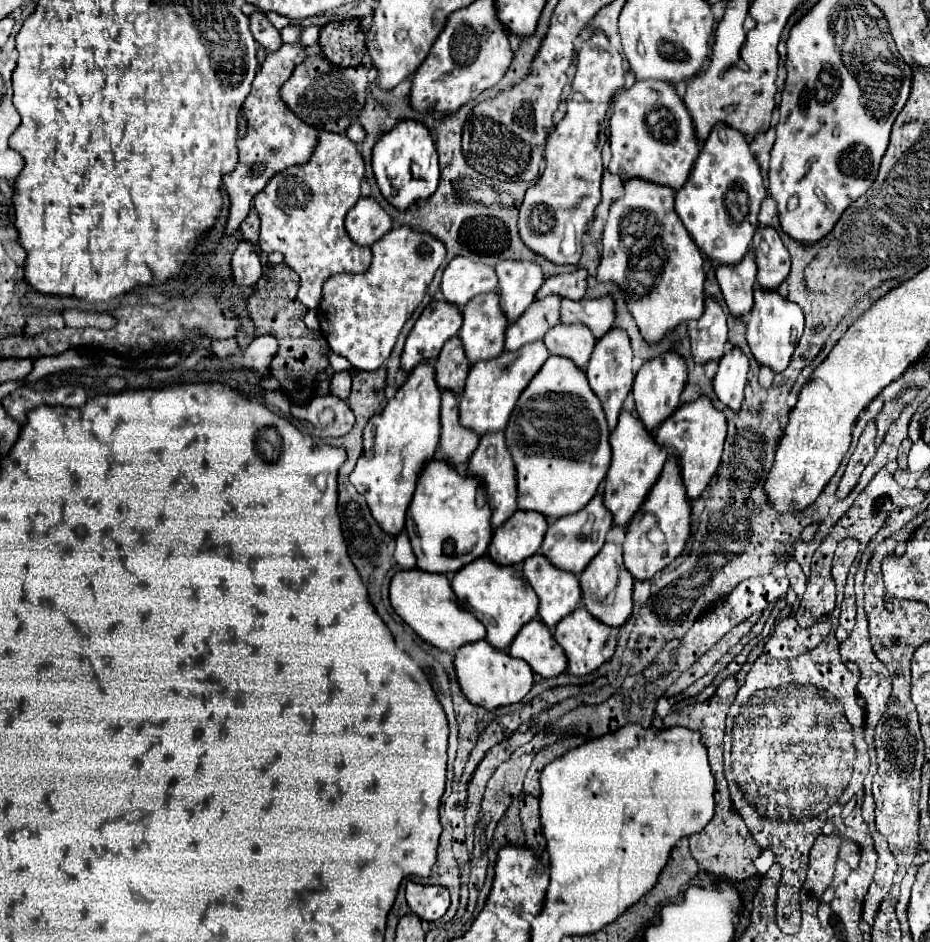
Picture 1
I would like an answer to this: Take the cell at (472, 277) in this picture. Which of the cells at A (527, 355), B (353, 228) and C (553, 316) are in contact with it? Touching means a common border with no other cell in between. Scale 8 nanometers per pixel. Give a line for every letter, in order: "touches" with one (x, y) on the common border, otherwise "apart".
A: apart
B: apart
C: apart

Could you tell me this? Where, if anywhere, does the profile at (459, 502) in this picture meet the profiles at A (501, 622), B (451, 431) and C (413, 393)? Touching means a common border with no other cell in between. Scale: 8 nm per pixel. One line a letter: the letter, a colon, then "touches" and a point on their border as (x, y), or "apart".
A: touches (471, 562)
B: touches (448, 463)
C: touches (415, 491)

